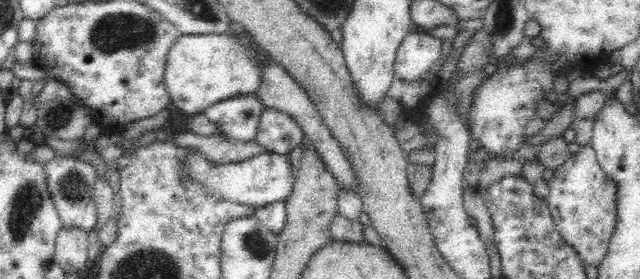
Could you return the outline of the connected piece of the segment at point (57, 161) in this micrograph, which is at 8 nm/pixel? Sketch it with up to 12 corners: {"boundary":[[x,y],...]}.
{"boundary":[[56,155],[44,164],[62,228],[91,231],[96,167]]}

